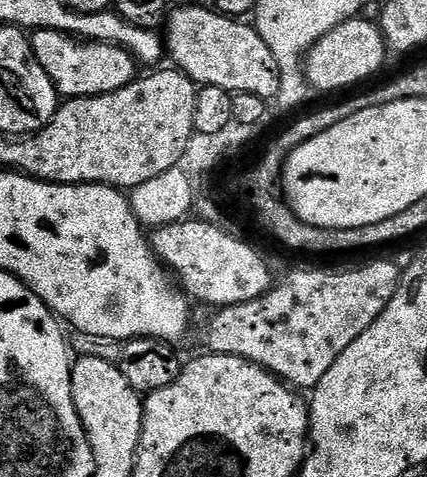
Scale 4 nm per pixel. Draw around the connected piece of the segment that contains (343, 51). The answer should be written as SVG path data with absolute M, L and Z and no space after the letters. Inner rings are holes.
M352 18L344 24L338 24L329 34L325 34L305 57L305 80L319 92L339 92L342 88L351 88L362 80L367 80L389 56L389 49L383 40L378 23Z

